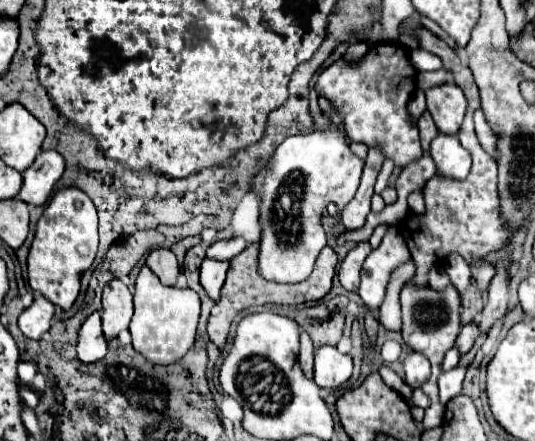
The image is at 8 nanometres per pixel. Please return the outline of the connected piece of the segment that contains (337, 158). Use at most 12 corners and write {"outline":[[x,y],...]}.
{"outline":[[339,131],[293,135],[249,179],[257,269],[301,283],[327,245],[323,209],[363,161]]}

